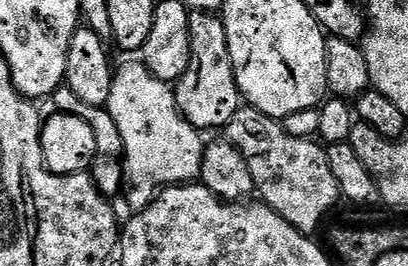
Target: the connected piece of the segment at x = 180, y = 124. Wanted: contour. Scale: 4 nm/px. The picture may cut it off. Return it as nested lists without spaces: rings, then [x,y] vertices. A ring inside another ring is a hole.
[[[135,61],[117,68],[105,108],[112,113],[124,141],[128,195],[130,191],[134,209],[149,206],[167,187],[193,183],[201,176],[203,136],[182,115],[175,88],[160,81],[145,63]]]

